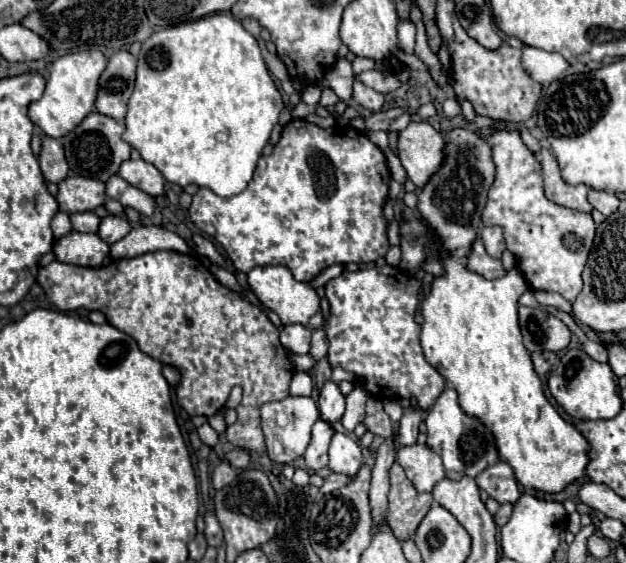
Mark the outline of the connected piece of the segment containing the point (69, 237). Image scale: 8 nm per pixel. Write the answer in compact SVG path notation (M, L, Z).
M69 231L55 241L53 253L57 261L81 265L81 267L99 267L105 257L109 257L109 245L97 233L79 233Z

